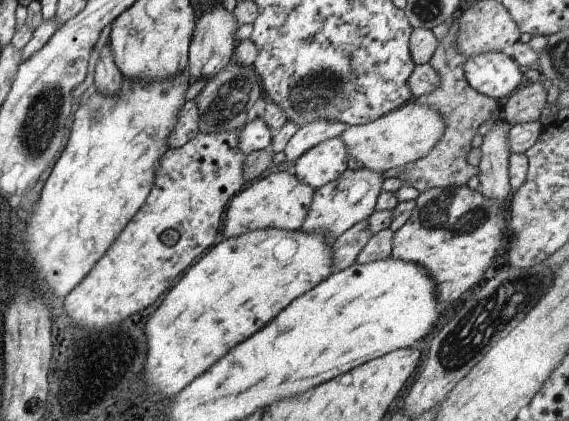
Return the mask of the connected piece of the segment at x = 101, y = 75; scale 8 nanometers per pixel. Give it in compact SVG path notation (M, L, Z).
M108 41L98 52L94 86L102 94L115 95L121 90L122 76L123 74L118 70L117 64L114 62Z

